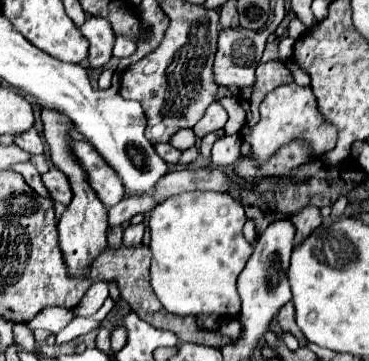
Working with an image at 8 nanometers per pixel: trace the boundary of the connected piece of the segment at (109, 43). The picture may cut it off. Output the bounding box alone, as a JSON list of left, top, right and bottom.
[81,17,115,67]

